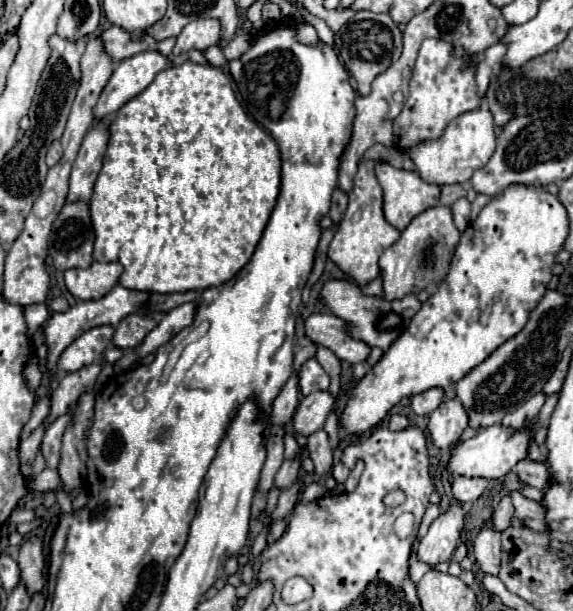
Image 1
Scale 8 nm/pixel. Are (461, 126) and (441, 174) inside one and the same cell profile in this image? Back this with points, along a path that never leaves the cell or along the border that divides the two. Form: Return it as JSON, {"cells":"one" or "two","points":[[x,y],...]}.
{"cells":"one","points":[[461,156],[448,159]]}

